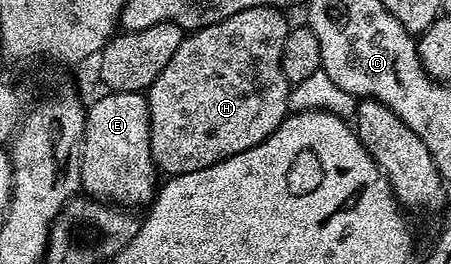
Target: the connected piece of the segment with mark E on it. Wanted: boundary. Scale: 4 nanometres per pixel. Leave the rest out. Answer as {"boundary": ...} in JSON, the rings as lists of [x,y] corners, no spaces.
{"boundary":[[[105,92],[102,98],[88,103],[85,112],[85,143],[81,149],[81,190],[99,202],[116,204],[122,208],[148,207],[157,197],[159,171],[151,152],[151,124],[149,99],[144,93]]]}

